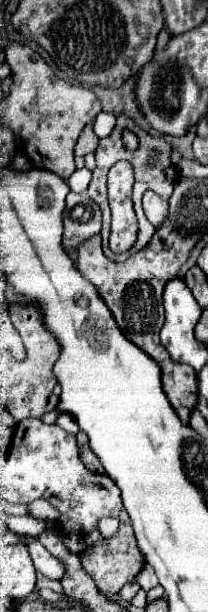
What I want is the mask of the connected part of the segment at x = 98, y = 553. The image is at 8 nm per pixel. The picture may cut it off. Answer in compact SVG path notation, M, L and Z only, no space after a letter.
M120 523L118 531L112 537L106 537L102 545L88 547L80 555L80 561L82 561L82 567L86 569L86 573L94 579L96 587L104 595L116 595L126 583L132 583L136 579L136 575L140 573L140 569L144 567L144 557L136 545L136 537L134 537L130 523Z

